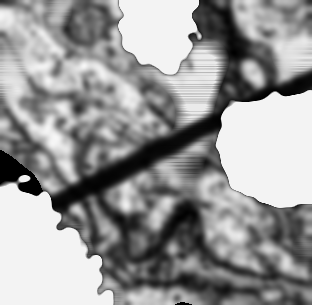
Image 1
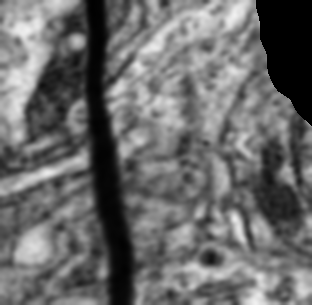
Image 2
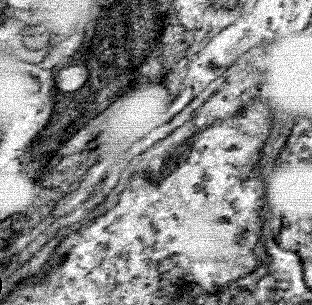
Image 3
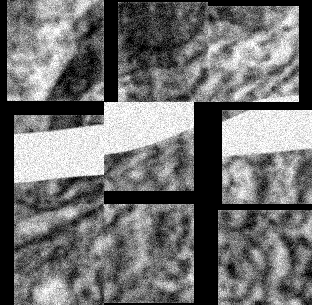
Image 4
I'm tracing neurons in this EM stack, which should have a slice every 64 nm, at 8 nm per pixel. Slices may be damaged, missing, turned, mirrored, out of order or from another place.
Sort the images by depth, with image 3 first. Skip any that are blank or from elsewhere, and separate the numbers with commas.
3, 1, 2, 4

